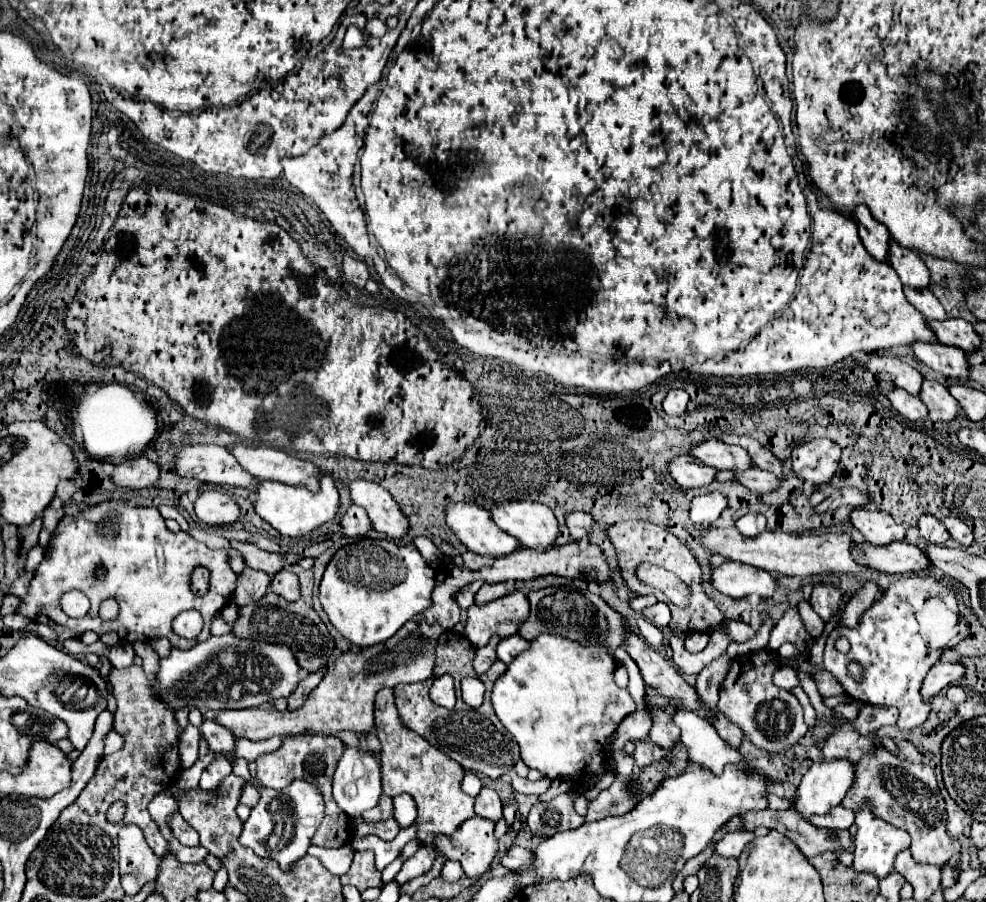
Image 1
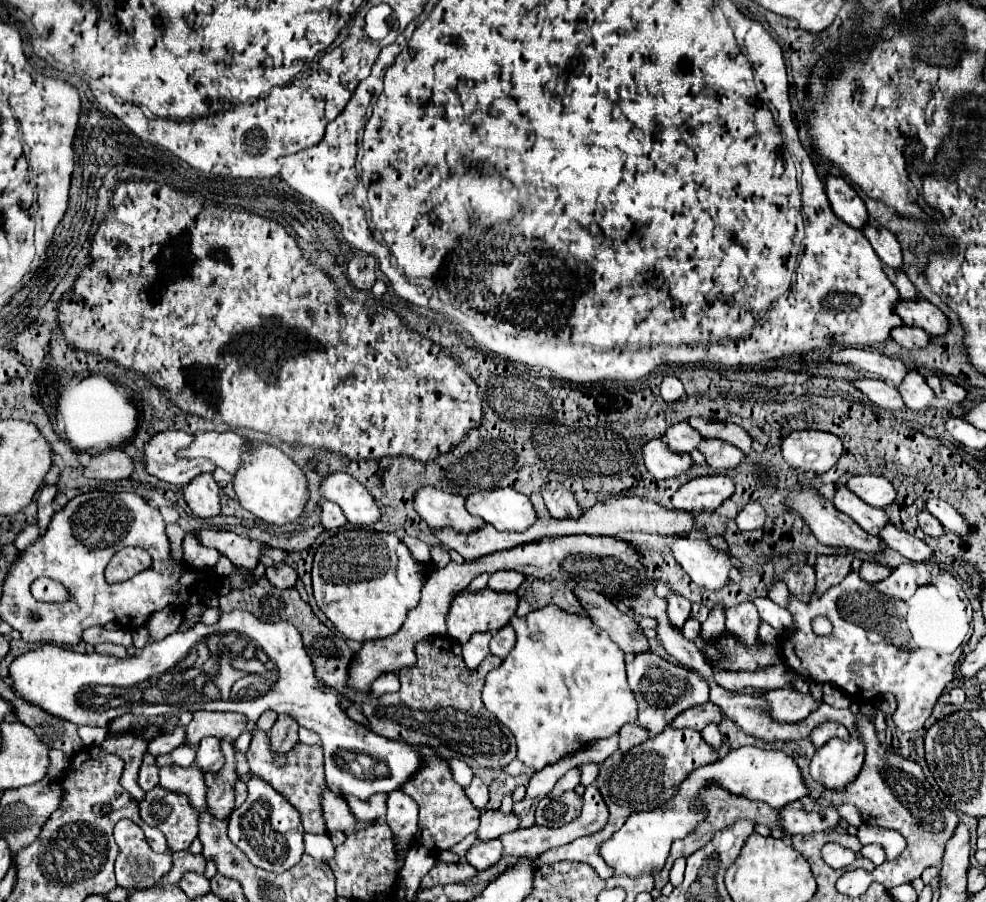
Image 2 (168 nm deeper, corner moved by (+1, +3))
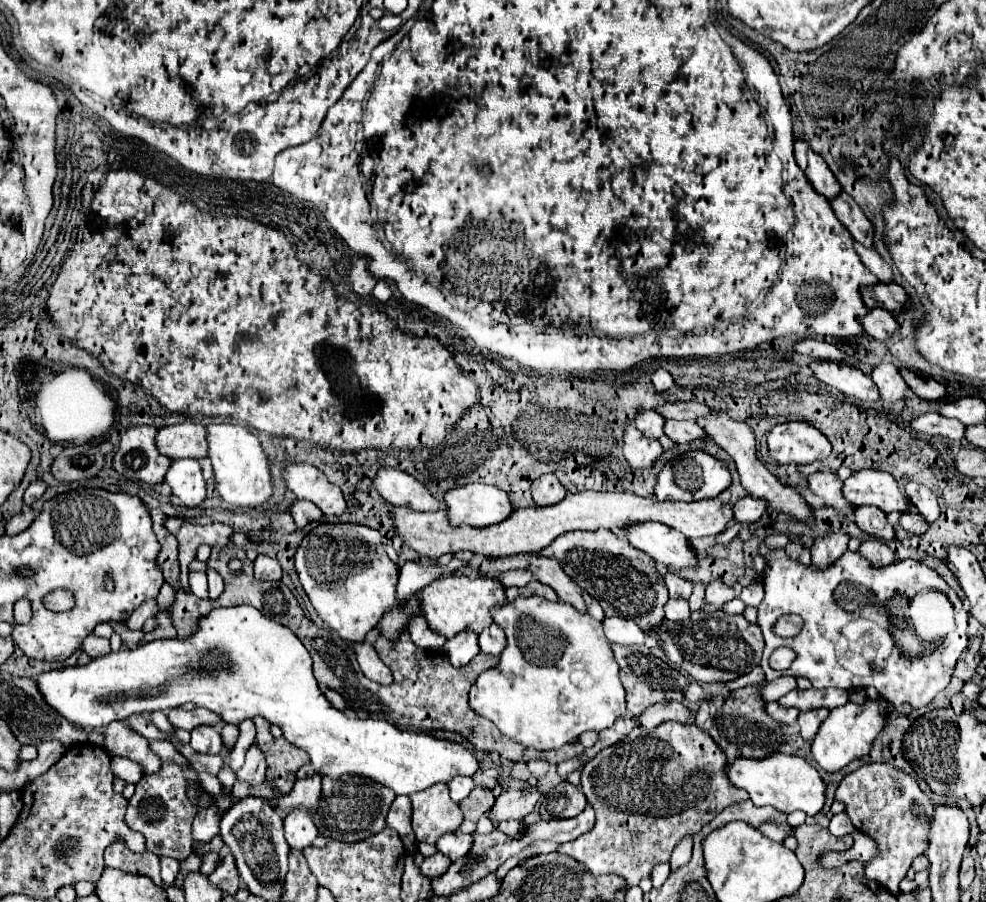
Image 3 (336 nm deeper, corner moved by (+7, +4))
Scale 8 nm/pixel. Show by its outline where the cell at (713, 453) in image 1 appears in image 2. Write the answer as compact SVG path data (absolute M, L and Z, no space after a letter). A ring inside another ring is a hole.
M677 422L665 430L663 440L667 442L667 446L673 452L691 452L693 448L697 448L697 444L703 440L703 436L699 432L695 432L687 422Z

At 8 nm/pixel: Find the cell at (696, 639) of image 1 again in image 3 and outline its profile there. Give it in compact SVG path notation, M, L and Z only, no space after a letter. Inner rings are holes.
M671 599L665 605L665 617L673 623L681 623L681 621L689 621L691 611L689 611L689 603L687 601L675 601Z

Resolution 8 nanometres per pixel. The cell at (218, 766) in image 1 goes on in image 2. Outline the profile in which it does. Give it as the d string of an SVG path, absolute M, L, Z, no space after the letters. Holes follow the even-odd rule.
M203 738L197 748L197 766L201 770L217 772L223 768L223 752L219 738Z

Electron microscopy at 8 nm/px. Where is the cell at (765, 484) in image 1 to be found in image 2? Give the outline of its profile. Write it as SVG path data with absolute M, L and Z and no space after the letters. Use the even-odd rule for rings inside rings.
M703 438L703 442L699 444L697 450L705 456L707 464L711 468L715 468L717 472L735 468L745 458L745 454L739 448L735 448L733 444L729 444L725 440L719 440L719 438Z

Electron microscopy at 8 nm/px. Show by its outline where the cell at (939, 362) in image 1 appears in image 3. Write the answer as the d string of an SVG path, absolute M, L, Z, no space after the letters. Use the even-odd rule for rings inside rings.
M871 309L869 315L865 315L865 333L871 335L877 341L887 341L895 331L899 331L899 323L889 311Z

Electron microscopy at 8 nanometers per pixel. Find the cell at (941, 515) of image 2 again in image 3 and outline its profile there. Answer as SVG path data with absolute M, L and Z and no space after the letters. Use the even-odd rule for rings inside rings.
M907 483L905 485L905 495L913 501L913 505L917 507L917 511L929 521L937 521L941 511L939 511L939 503L937 503L937 497L923 485L917 485L917 483Z

